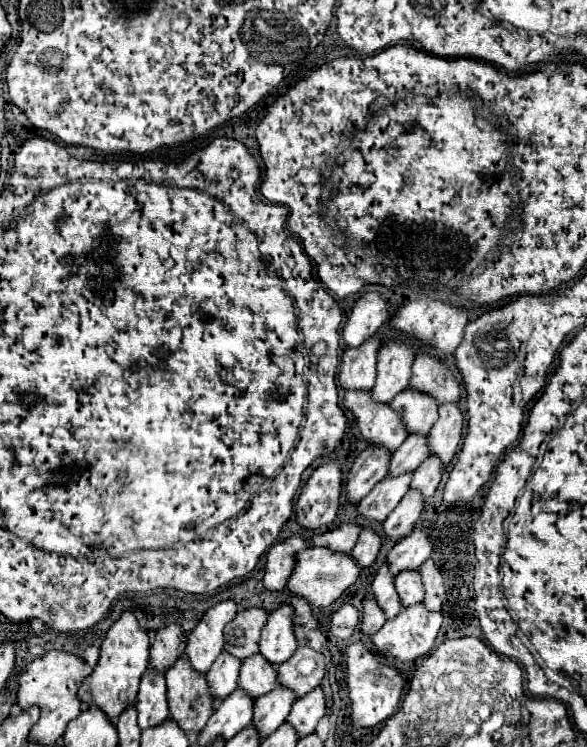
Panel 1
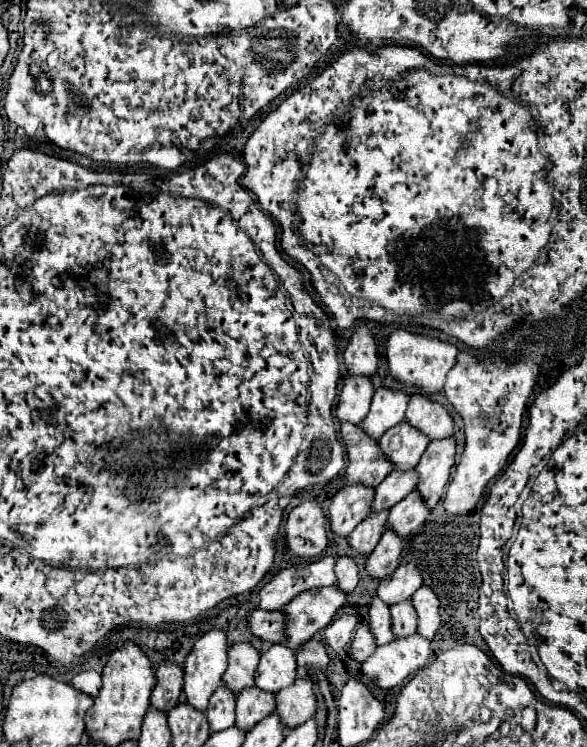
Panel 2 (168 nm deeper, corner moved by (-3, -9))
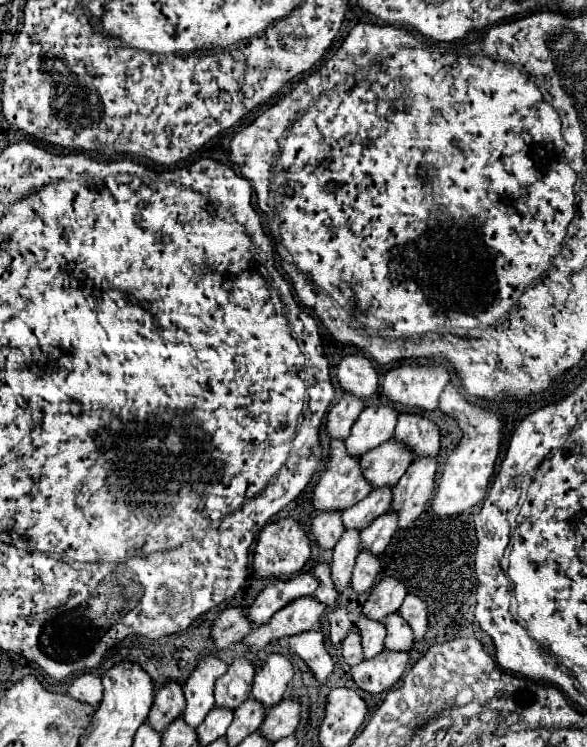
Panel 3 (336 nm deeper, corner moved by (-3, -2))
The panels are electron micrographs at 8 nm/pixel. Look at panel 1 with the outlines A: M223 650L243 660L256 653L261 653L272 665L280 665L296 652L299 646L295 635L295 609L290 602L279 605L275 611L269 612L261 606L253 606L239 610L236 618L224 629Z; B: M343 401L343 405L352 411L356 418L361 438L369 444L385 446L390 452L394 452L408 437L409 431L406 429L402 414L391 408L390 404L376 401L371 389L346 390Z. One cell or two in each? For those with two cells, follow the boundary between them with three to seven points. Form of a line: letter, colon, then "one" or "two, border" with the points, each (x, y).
A: two, border (269, 612), (260, 632), (259, 651)
B: one

